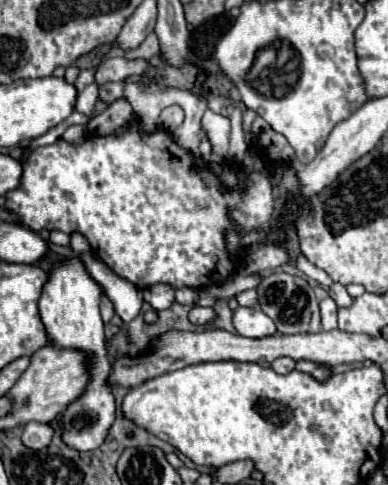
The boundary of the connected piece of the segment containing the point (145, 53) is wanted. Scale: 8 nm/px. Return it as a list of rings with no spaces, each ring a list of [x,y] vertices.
[[[149,33],[149,35],[145,37],[145,41],[143,41],[137,49],[125,51],[125,57],[129,57],[129,59],[145,59],[145,61],[151,61],[151,59],[155,59],[155,57],[159,55],[159,51],[161,51],[161,47],[159,47],[157,35],[155,35],[155,33]]]

